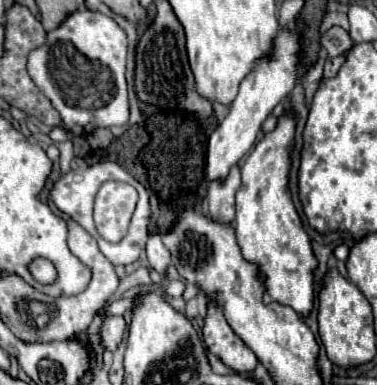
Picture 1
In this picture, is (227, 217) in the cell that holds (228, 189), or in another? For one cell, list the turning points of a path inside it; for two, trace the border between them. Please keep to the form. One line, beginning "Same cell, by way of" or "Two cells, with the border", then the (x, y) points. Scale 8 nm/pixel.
Same cell, by way of (224, 203)

